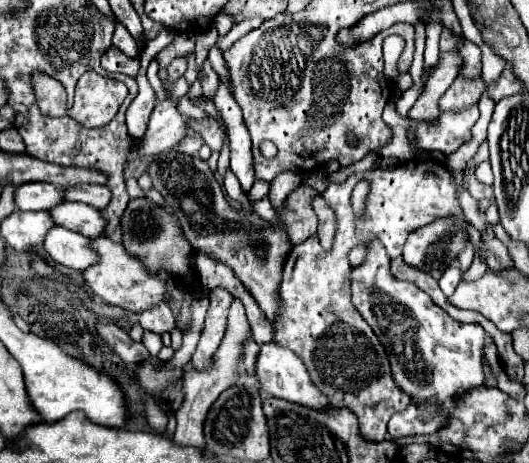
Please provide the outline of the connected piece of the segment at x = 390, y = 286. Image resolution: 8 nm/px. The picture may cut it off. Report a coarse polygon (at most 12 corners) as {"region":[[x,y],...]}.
{"region":[[377,238],[351,302],[419,400],[393,438],[438,430],[483,384],[483,326],[391,274]]}

